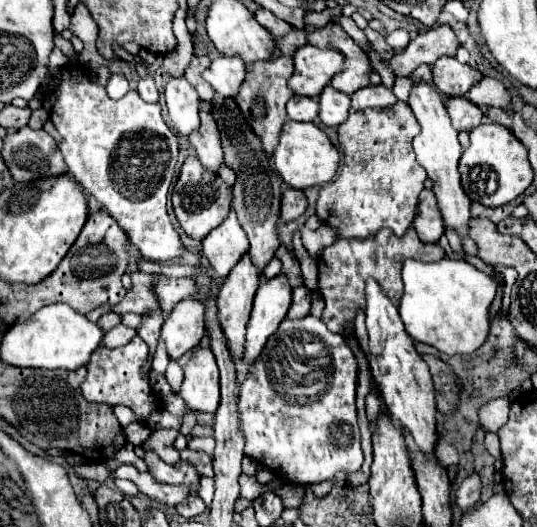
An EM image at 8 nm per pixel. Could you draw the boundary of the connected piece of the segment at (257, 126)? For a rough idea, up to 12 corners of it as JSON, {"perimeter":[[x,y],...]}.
{"perimeter":[[292,56],[254,62],[236,102],[268,156],[294,96]]}

